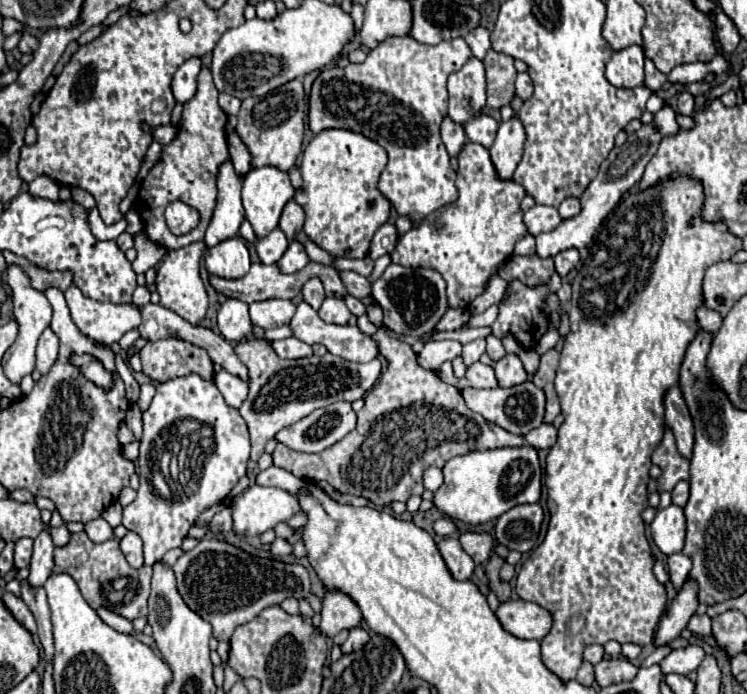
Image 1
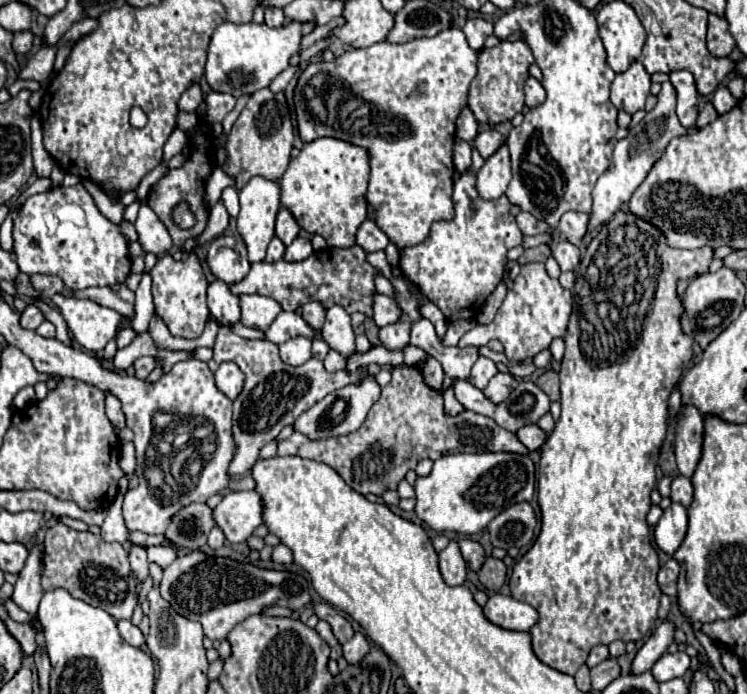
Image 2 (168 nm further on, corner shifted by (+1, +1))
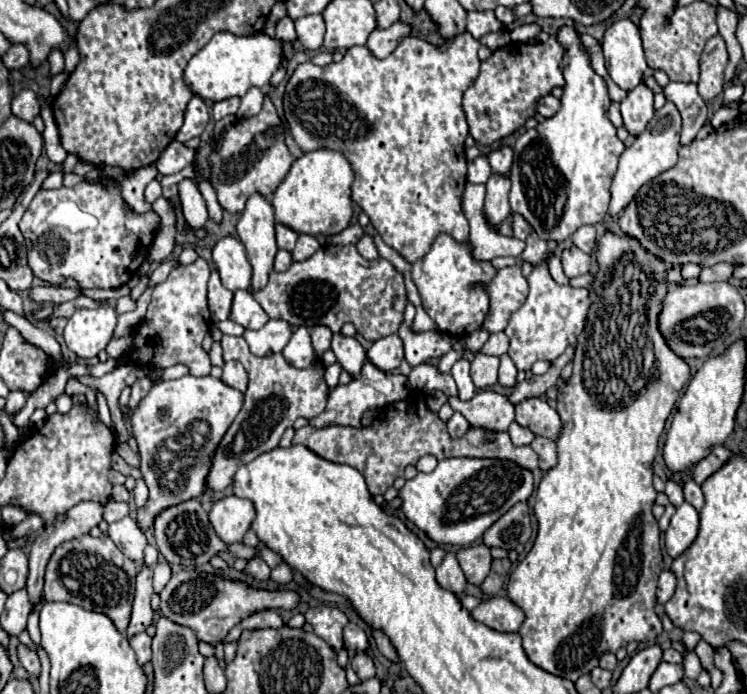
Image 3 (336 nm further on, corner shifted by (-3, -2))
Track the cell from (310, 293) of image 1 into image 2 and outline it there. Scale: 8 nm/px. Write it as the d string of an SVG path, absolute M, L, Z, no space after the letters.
M308 302L306 306L300 308L300 314L306 320L306 324L320 334L322 326L324 326L324 316L326 316L324 308L320 306L320 302Z

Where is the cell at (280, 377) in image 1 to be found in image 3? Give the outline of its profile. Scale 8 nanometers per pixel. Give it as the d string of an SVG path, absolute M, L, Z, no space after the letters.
M224 335L220 345L224 349L224 361L230 359L240 361L250 375L250 383L240 413L236 415L234 423L230 425L230 429L226 431L222 443L214 453L212 469L208 475L208 489L212 491L222 491L228 485L232 485L232 477L240 465L250 463L258 455L276 449L282 433L288 427L292 427L292 423L298 417L310 419L320 415L322 409L326 407L328 393L330 393L322 377L324 369L320 361L314 361L308 369L296 369L284 361L282 353L272 353L268 357L252 355L248 343L242 337L232 337L232 335Z

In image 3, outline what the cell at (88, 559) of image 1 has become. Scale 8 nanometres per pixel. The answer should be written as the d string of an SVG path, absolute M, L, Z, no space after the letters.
M84 535L56 547L46 569L44 597L46 601L66 601L96 613L104 613L114 621L116 629L126 635L134 599L134 577L134 563L124 557L124 553L114 545L108 535L98 539Z

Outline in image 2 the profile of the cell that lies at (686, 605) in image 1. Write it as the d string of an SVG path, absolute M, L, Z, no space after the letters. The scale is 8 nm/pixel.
M660 622L646 644L636 652L632 660L632 674L642 674L652 668L652 664L666 652L674 640L674 626L670 622Z

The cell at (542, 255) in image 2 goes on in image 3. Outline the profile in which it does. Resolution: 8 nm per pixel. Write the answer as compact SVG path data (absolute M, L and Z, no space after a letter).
M532 233L528 239L526 239L526 249L522 253L522 259L532 263L532 265L538 265L540 261L544 261L548 253L548 243L540 237L536 237L536 233Z

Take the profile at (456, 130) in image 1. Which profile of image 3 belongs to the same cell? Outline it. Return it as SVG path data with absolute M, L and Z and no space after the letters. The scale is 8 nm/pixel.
M480 155L468 163L468 181L470 183L486 183L490 175L492 175L492 169L484 155Z

